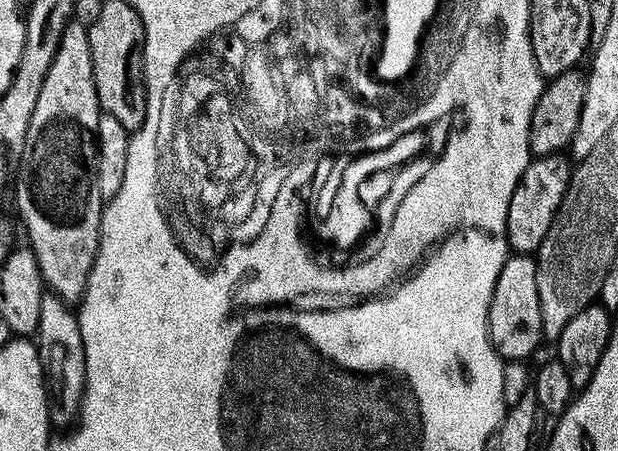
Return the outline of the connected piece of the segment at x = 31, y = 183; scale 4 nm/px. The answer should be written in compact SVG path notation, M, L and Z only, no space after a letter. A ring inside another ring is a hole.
M72 19L62 31L58 51L50 63L42 91L38 91L38 103L34 103L34 115L30 115L30 131L26 131L24 151L19 158L20 178L16 181L16 209L24 220L24 229L28 232L27 244L36 257L40 275L51 292L69 303L79 302L83 297L92 264L100 251L102 198L96 174L96 128L101 112L92 70L88 26Z

